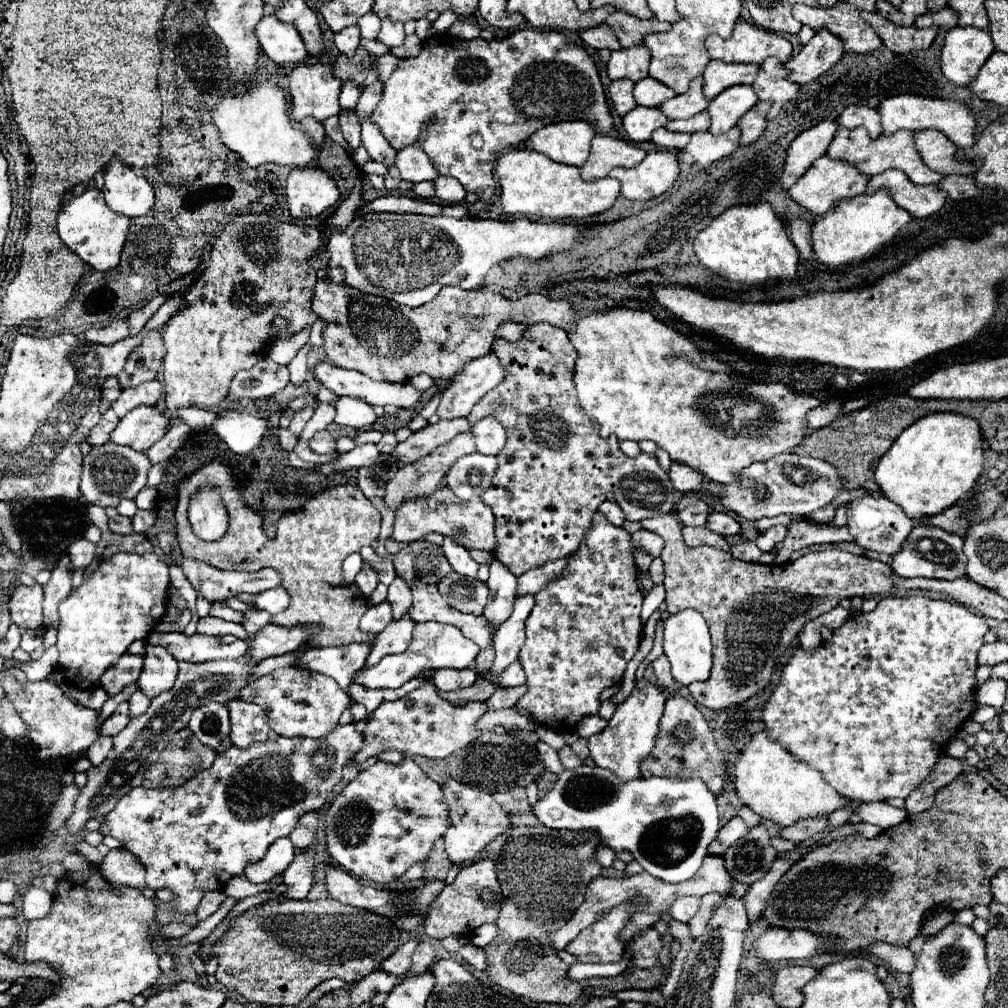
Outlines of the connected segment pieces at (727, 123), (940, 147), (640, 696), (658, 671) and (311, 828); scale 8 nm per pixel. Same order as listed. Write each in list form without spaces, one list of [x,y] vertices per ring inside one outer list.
[[[729,86],[717,98],[711,100],[707,112],[711,114],[711,132],[725,134],[731,130],[739,118],[757,104],[757,94],[751,86]]]
[[[929,128],[917,132],[915,144],[923,162],[941,174],[975,174],[977,166],[981,166],[981,162],[957,160],[957,146],[953,146],[953,142],[949,142],[939,130]]]
[[[647,680],[635,682],[633,692],[629,694],[629,698],[623,704],[617,706],[607,728],[589,738],[589,750],[591,750],[593,762],[601,768],[613,770],[617,774],[617,778],[623,782],[639,778],[641,776],[639,762],[655,746],[655,736],[659,730],[659,720],[661,720],[661,714],[665,708],[665,700],[667,698],[657,684],[651,684]]]
[[[665,654],[659,656],[659,658],[653,662],[655,676],[657,676],[657,680],[659,680],[665,688],[679,688],[679,684],[673,680],[673,676],[671,676],[671,672],[669,672],[669,664],[667,664],[667,662],[669,662],[669,660],[665,658]]]
[[[305,812],[297,824],[297,828],[293,830],[293,834],[289,836],[293,840],[293,844],[301,850],[307,850],[311,844],[313,844],[313,838],[317,834],[317,826],[319,826],[319,820],[317,820],[317,812]]]

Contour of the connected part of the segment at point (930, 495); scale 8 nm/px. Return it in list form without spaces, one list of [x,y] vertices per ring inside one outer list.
[[[935,412],[923,416],[893,442],[875,466],[881,494],[899,504],[913,520],[929,518],[951,508],[977,482],[983,470],[981,430],[977,420],[961,414]]]

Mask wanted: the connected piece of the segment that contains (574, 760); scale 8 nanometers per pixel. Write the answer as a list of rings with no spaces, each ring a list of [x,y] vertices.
[[[565,746],[565,748],[559,750],[559,758],[561,758],[561,762],[563,762],[565,768],[575,768],[575,766],[581,766],[581,764],[583,764],[583,762],[579,760],[579,756],[577,756],[569,746]]]

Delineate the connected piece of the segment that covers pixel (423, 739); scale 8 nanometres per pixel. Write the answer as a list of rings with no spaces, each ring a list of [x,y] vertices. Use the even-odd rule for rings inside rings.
[[[427,682],[425,686],[405,694],[395,702],[383,702],[373,712],[363,730],[363,746],[351,762],[359,764],[383,750],[401,750],[405,754],[417,754],[425,758],[447,758],[455,750],[467,748],[477,740],[481,732],[475,728],[475,724],[485,712],[485,702],[467,702],[463,706],[455,706],[437,694],[435,684]]]

